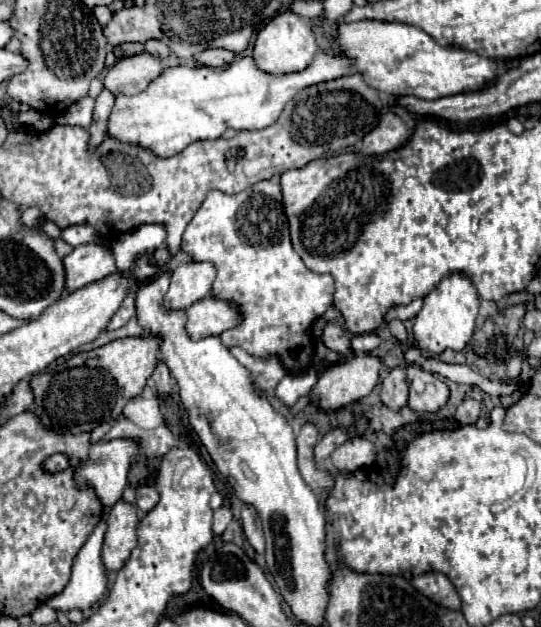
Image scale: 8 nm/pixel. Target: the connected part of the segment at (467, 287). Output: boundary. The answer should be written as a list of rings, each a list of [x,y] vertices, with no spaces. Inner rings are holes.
[[[451,273],[443,277],[435,285],[435,289],[423,299],[423,309],[417,313],[413,323],[413,335],[423,349],[435,355],[443,353],[445,349],[463,351],[475,331],[477,313],[479,313],[479,293],[473,281],[463,273]]]

